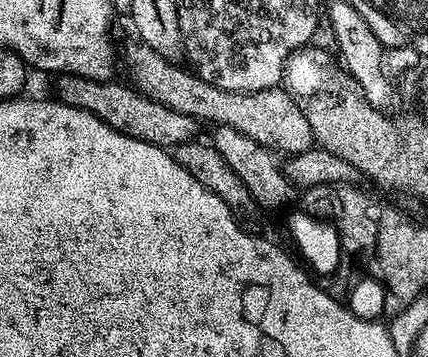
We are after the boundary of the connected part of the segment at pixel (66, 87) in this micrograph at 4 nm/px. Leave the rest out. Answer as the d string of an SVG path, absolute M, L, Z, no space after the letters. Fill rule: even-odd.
M60 73L54 81L54 100L62 105L77 107L81 111L97 115L97 119L101 119L110 129L129 135L133 139L141 139L145 143L160 145L161 148L171 151L181 142L192 140L196 136L197 122L194 117L181 115L181 111L173 111L141 95L130 84L118 85L115 79L94 81L72 73Z

